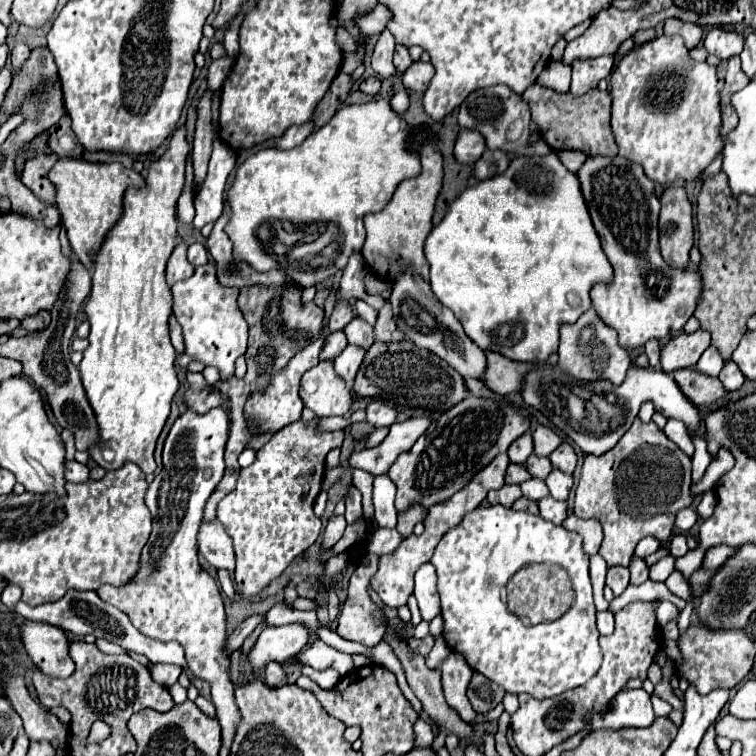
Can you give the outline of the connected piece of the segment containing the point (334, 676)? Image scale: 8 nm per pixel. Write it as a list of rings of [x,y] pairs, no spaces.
[[[303,666],[303,674],[307,674],[313,682],[317,682],[321,688],[333,688],[335,682],[341,680],[341,674],[335,668],[327,668],[327,670],[315,670],[311,666]]]

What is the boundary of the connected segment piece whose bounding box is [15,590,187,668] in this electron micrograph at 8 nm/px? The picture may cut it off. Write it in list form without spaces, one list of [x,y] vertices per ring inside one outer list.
[[[69,590],[67,594],[63,594],[63,598],[59,598],[55,602],[41,604],[41,606],[35,606],[35,608],[27,606],[25,602],[19,602],[15,610],[17,610],[17,614],[21,614],[27,620],[53,624],[53,626],[63,628],[65,632],[73,632],[77,636],[95,634],[97,638],[105,638],[105,640],[109,640],[113,644],[119,644],[125,650],[133,650],[137,654],[143,654],[151,662],[167,662],[167,664],[177,664],[181,668],[187,666],[183,648],[179,646],[179,642],[159,642],[159,640],[151,640],[151,638],[143,636],[121,610],[117,610],[115,606],[103,602],[95,590]]]

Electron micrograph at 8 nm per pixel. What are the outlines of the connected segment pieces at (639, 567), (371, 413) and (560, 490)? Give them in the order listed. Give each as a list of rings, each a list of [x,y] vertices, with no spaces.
[[[633,556],[629,570],[631,570],[631,584],[643,584],[645,580],[649,580],[649,566],[645,564],[645,560]]]
[[[373,400],[367,408],[365,408],[365,420],[373,426],[373,428],[381,428],[381,426],[391,426],[395,422],[395,410],[391,410],[387,406],[387,402],[381,400]]]
[[[553,470],[549,476],[547,476],[547,486],[549,486],[549,492],[555,500],[567,500],[571,488],[573,488],[573,476],[571,474],[563,474],[559,470]]]

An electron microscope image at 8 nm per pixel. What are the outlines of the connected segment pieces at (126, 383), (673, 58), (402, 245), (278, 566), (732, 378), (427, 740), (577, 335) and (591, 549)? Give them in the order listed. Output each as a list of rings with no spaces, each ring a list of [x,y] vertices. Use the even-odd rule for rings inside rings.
[[[185,128],[177,130],[171,138],[169,150],[163,154],[161,160],[155,160],[147,174],[147,186],[143,190],[129,188],[125,194],[125,210],[121,220],[113,226],[103,242],[99,256],[93,268],[93,288],[89,300],[85,304],[85,312],[91,324],[89,332],[89,348],[83,352],[83,360],[79,364],[81,380],[87,392],[87,398],[97,414],[97,422],[101,428],[101,444],[89,450],[91,458],[103,466],[105,470],[115,470],[123,466],[123,462],[135,462],[145,474],[155,472],[155,442],[165,426],[169,416],[171,400],[177,392],[179,380],[173,368],[175,362],[175,348],[169,340],[169,314],[173,306],[171,290],[165,282],[165,264],[175,248],[177,240],[177,216],[175,204],[181,196],[183,182],[185,182],[185,160],[187,160],[189,146],[185,142]],[[105,452],[113,452],[113,458],[107,460]]]
[[[659,36],[633,48],[615,66],[609,92],[613,98],[611,128],[619,146],[619,156],[629,158],[645,168],[645,174],[655,184],[675,184],[679,180],[697,180],[699,174],[721,154],[725,140],[721,136],[719,88],[715,68],[705,62],[695,62],[683,44],[683,38]]]
[[[431,140],[421,146],[419,156],[421,156],[421,166],[423,166],[421,176],[403,180],[397,186],[389,204],[381,212],[365,216],[367,240],[361,254],[367,260],[371,272],[389,284],[395,284],[397,276],[405,268],[411,268],[425,282],[429,282],[429,264],[423,254],[423,244],[433,228],[431,218],[435,210],[435,200],[441,192],[441,182],[443,182],[443,156],[439,154],[439,150],[435,150],[435,142]]]
[[[315,418],[311,424],[297,420],[291,426],[283,426],[283,430],[275,432],[273,438],[257,452],[255,462],[239,472],[237,488],[231,494],[227,494],[217,506],[217,520],[233,538],[233,548],[237,556],[235,580],[243,596],[253,598],[271,580],[279,578],[283,570],[291,564],[291,560],[299,556],[305,548],[309,548],[321,532],[321,520],[313,514],[313,504],[317,494],[321,492],[321,482],[325,474],[325,454],[331,448],[339,448],[343,444],[345,434],[343,430],[319,434],[315,432],[317,420],[319,418]]]
[[[727,362],[719,374],[719,380],[723,382],[723,386],[727,390],[739,390],[745,382],[743,378],[743,372],[739,370],[739,366],[735,366],[735,362]]]
[[[423,719],[417,720],[417,726],[415,726],[415,746],[431,746],[434,739],[432,727]]]
[[[587,310],[575,324],[561,326],[559,338],[559,368],[567,370],[577,380],[595,382],[595,380],[609,380],[613,384],[621,384],[627,376],[627,370],[633,366],[629,354],[617,344],[617,332],[611,330],[601,322],[595,310]]]
[[[569,516],[563,522],[563,526],[567,530],[573,530],[573,532],[581,534],[581,538],[583,538],[583,550],[589,556],[597,554],[597,550],[601,546],[601,540],[603,540],[603,530],[601,530],[597,520],[593,520],[593,518],[591,520],[583,520],[583,518],[577,518],[577,516]]]

